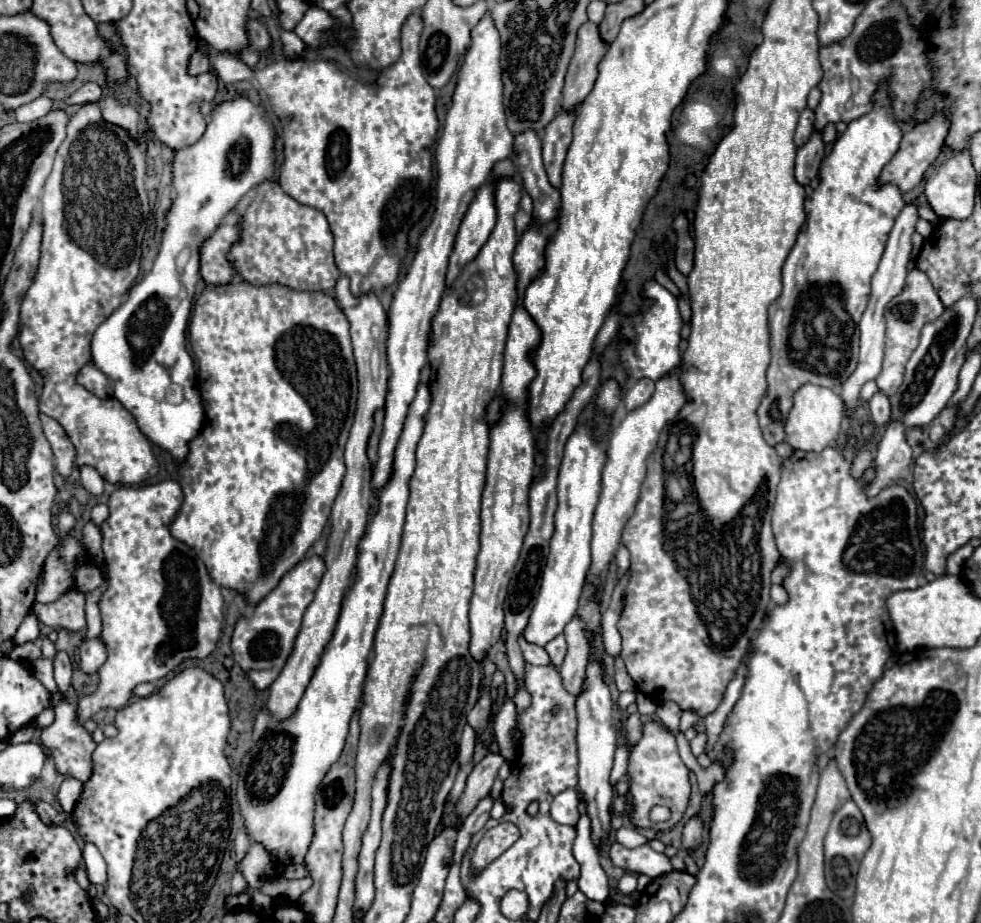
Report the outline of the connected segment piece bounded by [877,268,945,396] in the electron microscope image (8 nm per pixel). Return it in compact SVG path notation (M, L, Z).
M911 270L907 274L907 284L903 288L903 292L899 296L895 296L895 300L891 300L891 304L887 304L887 334L885 334L885 358L883 358L883 370L877 376L877 386L881 392L887 392L887 396L895 394L895 390L903 384L903 374L905 374L905 366L907 360L911 356L911 352L917 348L919 344L919 332L923 328L923 324L927 324L927 320L935 320L935 316L943 314L943 304L939 300L937 290L933 288L929 276L921 270Z

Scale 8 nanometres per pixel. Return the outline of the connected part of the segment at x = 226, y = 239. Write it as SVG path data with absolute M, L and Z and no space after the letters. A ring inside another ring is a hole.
M241 216L233 224L221 224L201 246L199 250L199 276L207 284L207 288L213 286L225 286L233 280L237 274L233 264L227 260L227 254L235 242L241 238Z

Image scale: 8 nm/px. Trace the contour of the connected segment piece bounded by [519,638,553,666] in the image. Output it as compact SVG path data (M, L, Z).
M519 638L519 646L521 646L521 652L525 656L525 662L535 664L535 666L553 666L543 648L539 648L535 644L523 644L523 638Z

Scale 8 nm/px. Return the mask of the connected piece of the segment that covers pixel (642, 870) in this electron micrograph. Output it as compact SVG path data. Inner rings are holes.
M611 844L611 860L615 866L625 868L633 874L645 874L649 878L663 876L673 870L669 858L665 854L655 852L649 844L639 848L625 848L621 844Z

